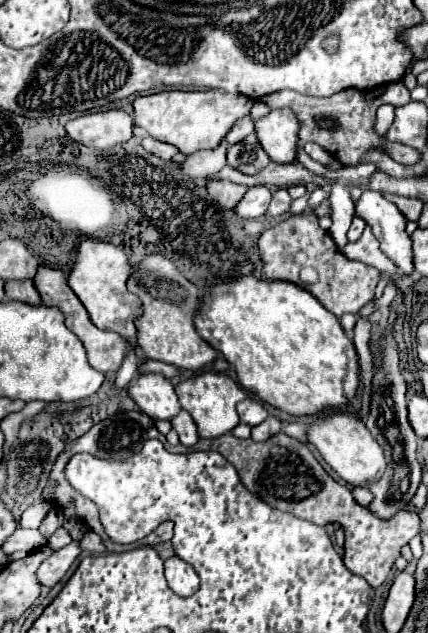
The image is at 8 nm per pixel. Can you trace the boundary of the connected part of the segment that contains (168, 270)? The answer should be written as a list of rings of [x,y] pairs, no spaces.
[[[146,254],[132,270],[128,288],[142,300],[144,312],[134,322],[138,330],[138,346],[142,348],[146,358],[174,364],[182,370],[202,370],[204,366],[212,366],[216,350],[210,348],[192,326],[192,316],[202,296],[202,290],[198,286],[186,280],[178,272],[178,268],[164,256]]]

